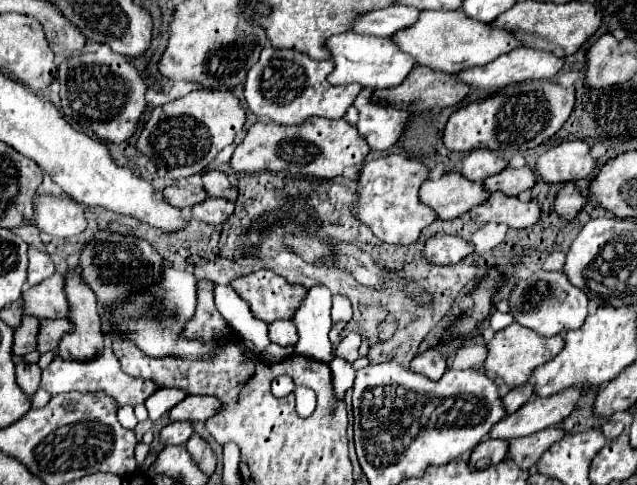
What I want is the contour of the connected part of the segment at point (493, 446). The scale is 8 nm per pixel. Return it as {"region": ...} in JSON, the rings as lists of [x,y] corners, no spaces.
{"region":[[[484,439],[480,441],[472,455],[470,455],[470,465],[474,465],[476,469],[488,469],[492,465],[498,465],[508,451],[508,441],[502,439]]]}

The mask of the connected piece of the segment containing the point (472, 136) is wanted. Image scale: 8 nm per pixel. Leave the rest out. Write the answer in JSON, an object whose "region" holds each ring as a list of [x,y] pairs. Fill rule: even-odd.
{"region":[[[528,81],[528,83],[512,85],[512,87],[502,89],[500,93],[484,99],[484,101],[470,103],[470,105],[454,111],[446,123],[446,129],[444,129],[444,145],[450,151],[490,149],[490,151],[496,151],[502,155],[508,155],[514,151],[528,151],[528,149],[538,147],[546,139],[550,139],[564,125],[564,121],[570,117],[572,109],[574,109],[574,87],[566,89],[566,87],[560,87],[558,83],[552,83],[552,81]]]}

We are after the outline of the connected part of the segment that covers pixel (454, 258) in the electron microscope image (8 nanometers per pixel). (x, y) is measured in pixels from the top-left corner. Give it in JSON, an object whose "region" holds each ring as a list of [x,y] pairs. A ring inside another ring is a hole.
{"region":[[[438,235],[426,241],[424,245],[424,257],[432,265],[452,265],[462,261],[466,255],[470,255],[474,247],[460,237],[452,235]]]}

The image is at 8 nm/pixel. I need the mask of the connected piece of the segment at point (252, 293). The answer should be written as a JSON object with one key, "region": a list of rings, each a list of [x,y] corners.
{"region":[[[256,271],[232,281],[232,289],[250,303],[254,317],[268,323],[292,319],[296,307],[306,297],[300,285],[290,285],[274,271]]]}

